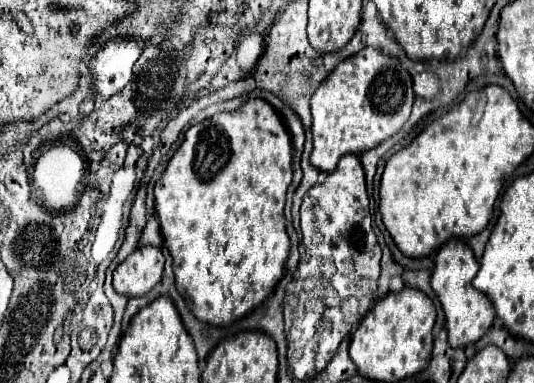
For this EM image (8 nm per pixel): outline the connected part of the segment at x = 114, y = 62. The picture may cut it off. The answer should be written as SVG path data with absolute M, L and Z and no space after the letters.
M129 39L111 43L107 49L97 53L97 57L93 59L97 99L107 99L127 85L127 81L131 79L131 69L141 51L143 47L135 39Z

